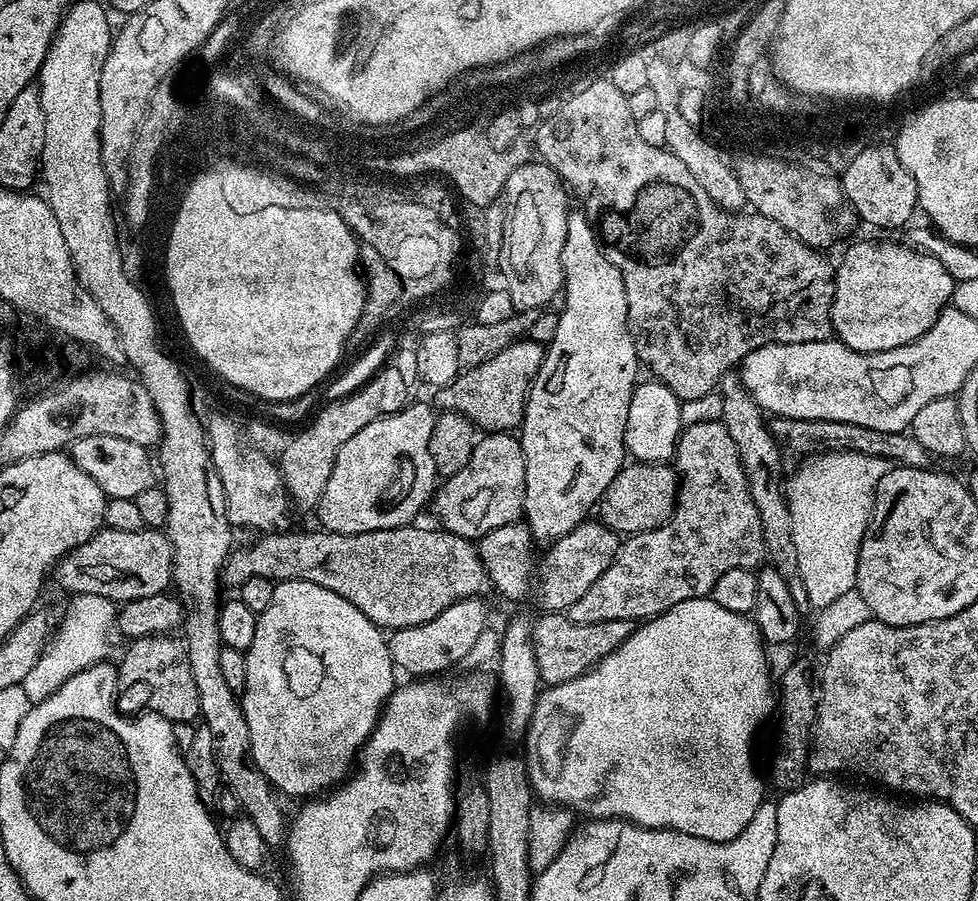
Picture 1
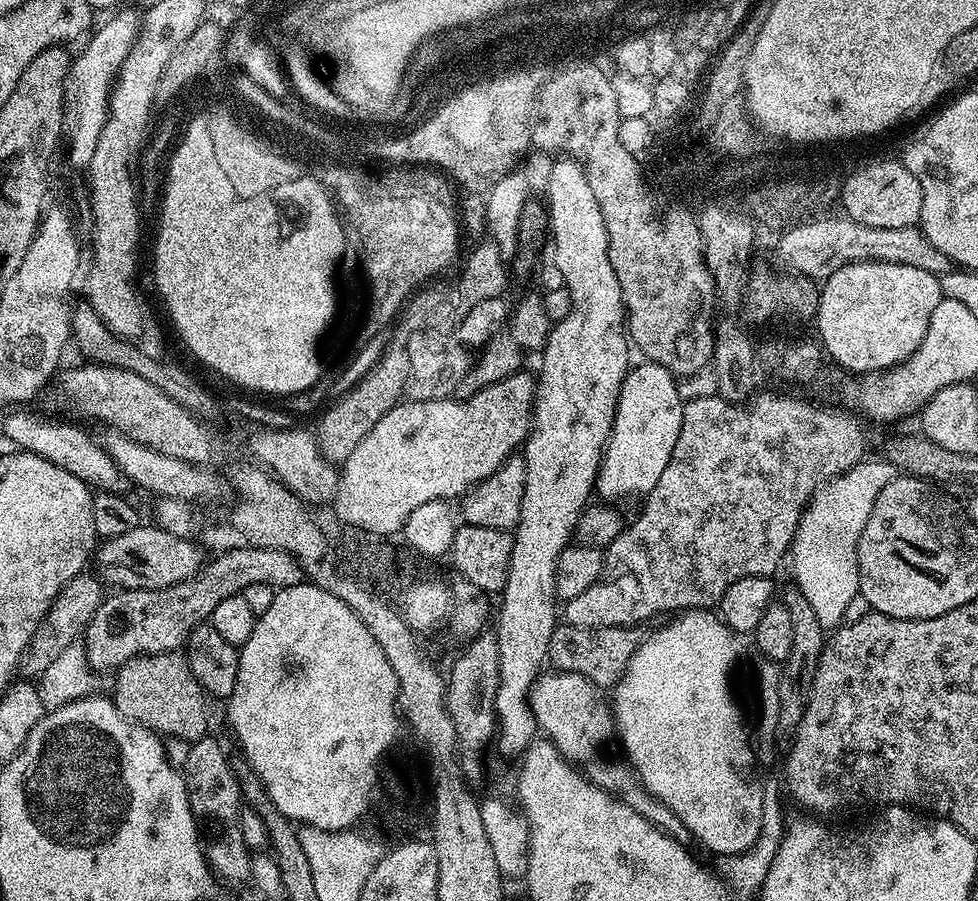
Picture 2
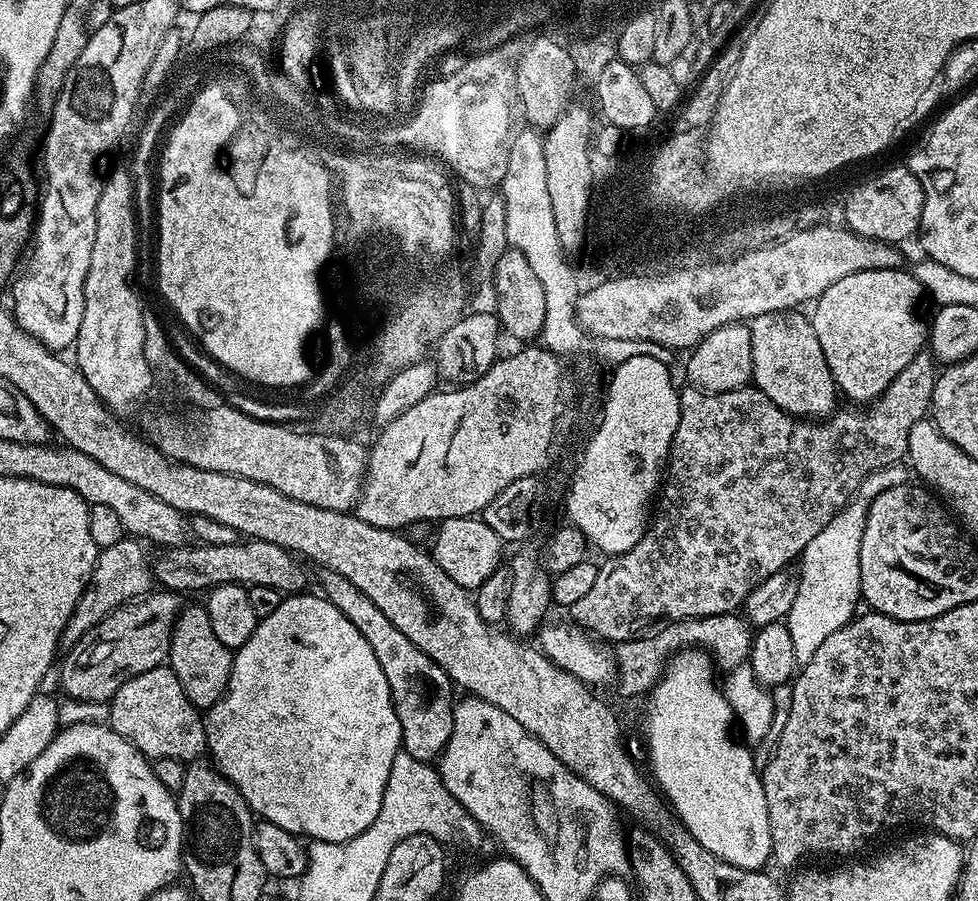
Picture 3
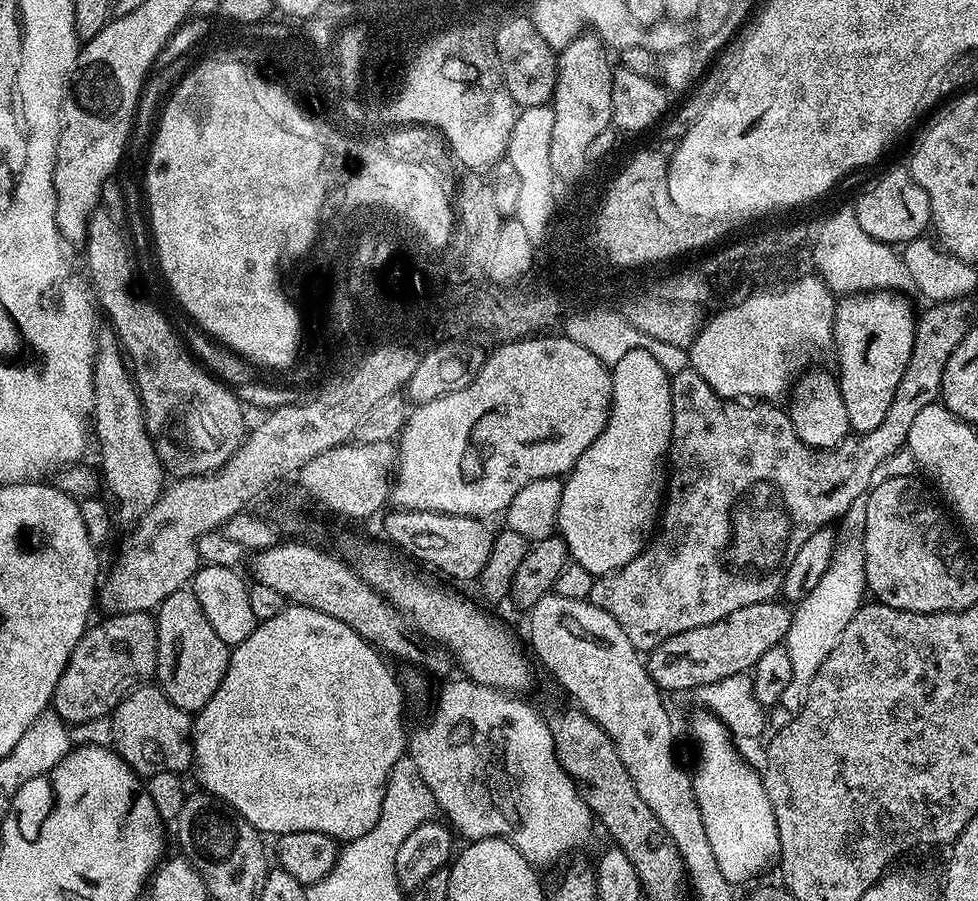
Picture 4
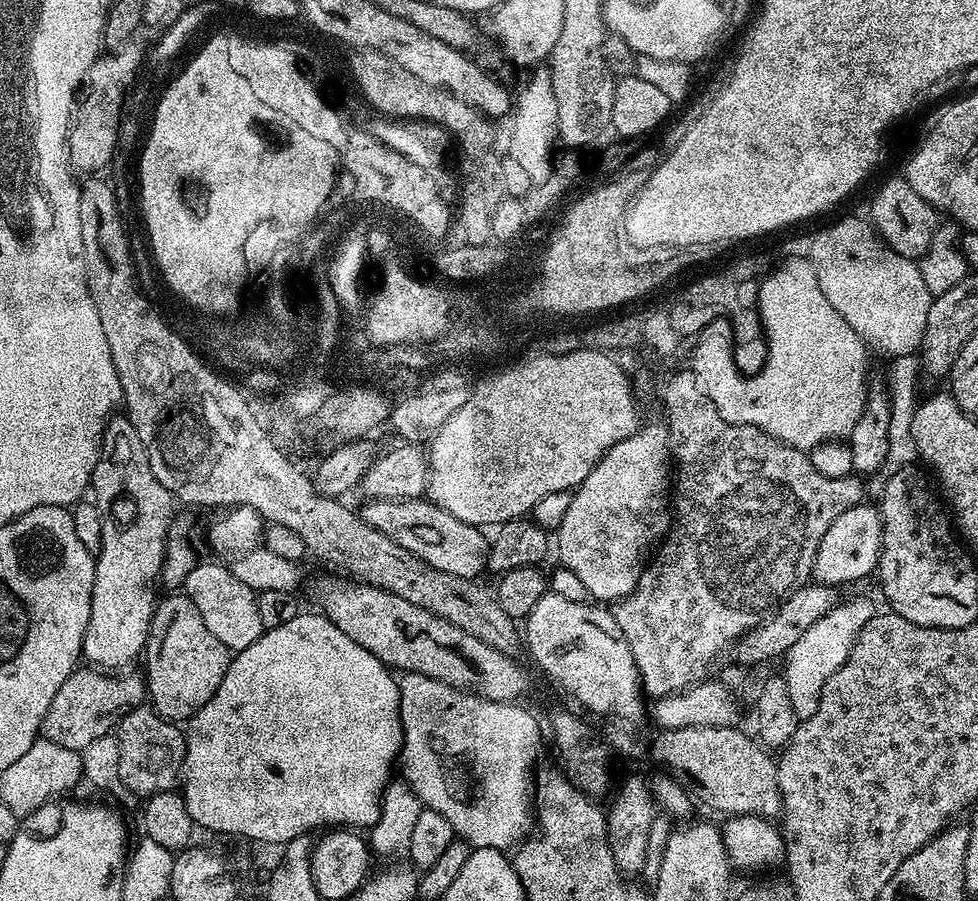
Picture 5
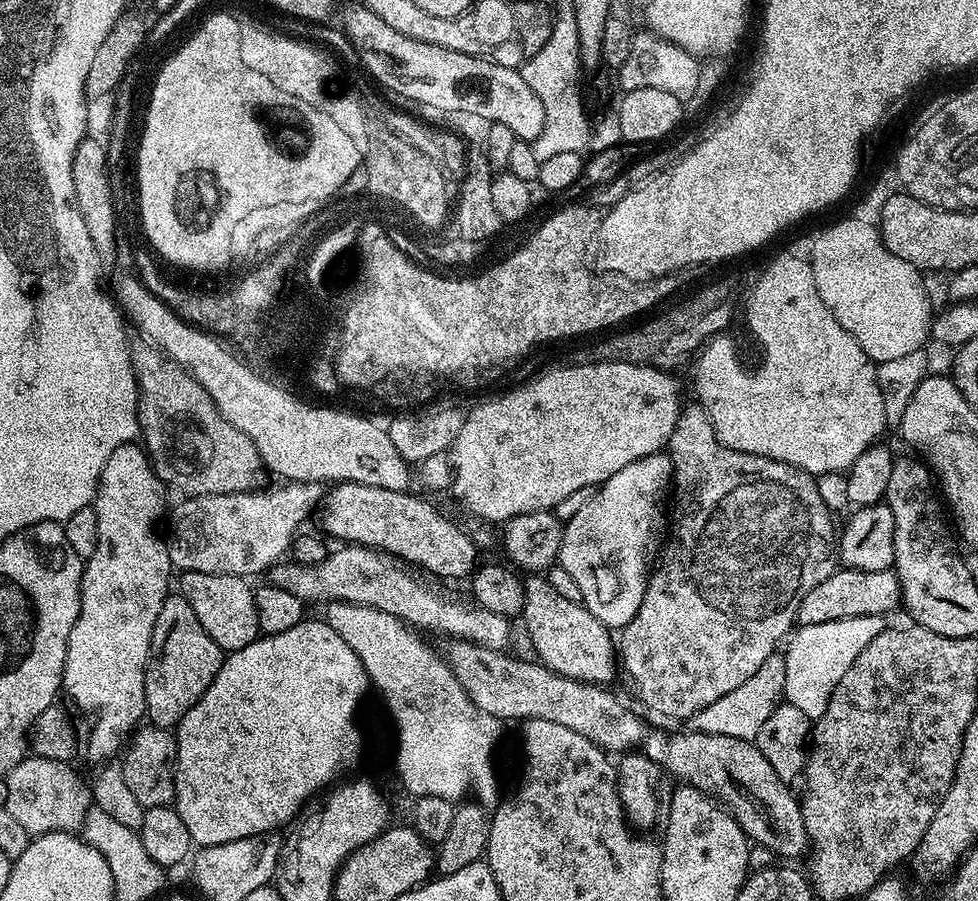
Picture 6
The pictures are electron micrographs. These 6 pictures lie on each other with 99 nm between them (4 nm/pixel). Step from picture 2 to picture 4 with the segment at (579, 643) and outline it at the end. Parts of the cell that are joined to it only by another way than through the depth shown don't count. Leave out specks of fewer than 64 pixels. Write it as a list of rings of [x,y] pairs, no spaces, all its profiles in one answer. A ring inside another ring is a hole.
[[[767,600],[754,606],[742,606],[742,610],[730,614],[725,620],[671,636],[647,653],[648,674],[657,688],[673,694],[751,673],[766,650],[785,643],[792,613],[793,609],[787,603]]]

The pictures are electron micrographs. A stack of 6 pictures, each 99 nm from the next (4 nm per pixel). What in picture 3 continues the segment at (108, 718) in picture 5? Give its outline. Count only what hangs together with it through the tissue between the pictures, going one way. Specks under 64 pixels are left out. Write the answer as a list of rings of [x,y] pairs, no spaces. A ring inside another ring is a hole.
[[[152,590],[147,595],[131,600],[109,612],[106,618],[102,618],[102,622],[98,622],[88,632],[83,633],[74,647],[67,649],[68,657],[60,668],[60,684],[64,687],[63,695],[69,700],[89,700],[95,704],[102,704],[111,701],[112,695],[132,676],[161,667],[168,659],[172,627],[176,624],[181,607],[182,600],[177,593]]]

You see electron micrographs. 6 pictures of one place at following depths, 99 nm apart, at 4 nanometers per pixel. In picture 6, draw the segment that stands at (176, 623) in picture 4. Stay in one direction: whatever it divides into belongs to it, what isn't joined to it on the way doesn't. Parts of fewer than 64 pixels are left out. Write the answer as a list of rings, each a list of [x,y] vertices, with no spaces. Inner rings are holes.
[[[170,594],[158,610],[150,654],[144,675],[144,710],[147,719],[159,728],[175,729],[181,718],[206,694],[210,682],[224,665],[225,651],[202,630],[190,602],[179,594]]]

